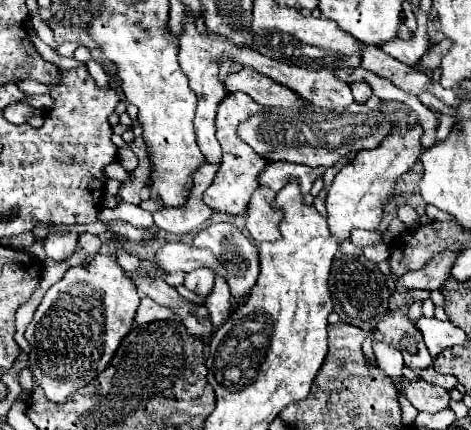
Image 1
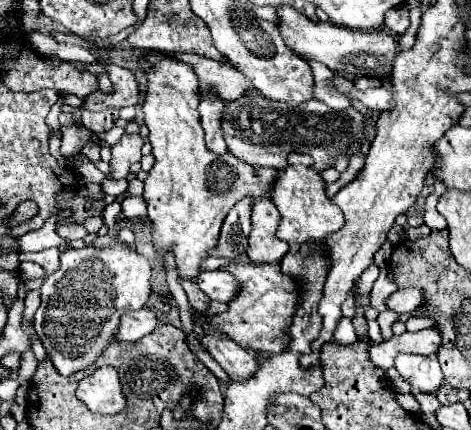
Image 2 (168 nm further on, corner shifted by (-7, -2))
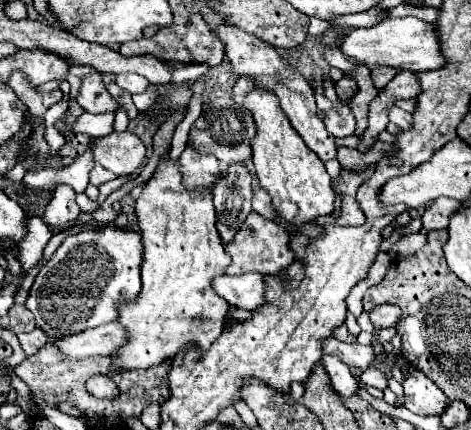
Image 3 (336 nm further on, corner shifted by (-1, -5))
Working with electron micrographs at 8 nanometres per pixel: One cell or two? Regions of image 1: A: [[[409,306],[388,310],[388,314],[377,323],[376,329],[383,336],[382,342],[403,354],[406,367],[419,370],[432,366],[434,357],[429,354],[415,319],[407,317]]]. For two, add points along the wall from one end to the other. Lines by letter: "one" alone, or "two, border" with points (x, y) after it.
A: one

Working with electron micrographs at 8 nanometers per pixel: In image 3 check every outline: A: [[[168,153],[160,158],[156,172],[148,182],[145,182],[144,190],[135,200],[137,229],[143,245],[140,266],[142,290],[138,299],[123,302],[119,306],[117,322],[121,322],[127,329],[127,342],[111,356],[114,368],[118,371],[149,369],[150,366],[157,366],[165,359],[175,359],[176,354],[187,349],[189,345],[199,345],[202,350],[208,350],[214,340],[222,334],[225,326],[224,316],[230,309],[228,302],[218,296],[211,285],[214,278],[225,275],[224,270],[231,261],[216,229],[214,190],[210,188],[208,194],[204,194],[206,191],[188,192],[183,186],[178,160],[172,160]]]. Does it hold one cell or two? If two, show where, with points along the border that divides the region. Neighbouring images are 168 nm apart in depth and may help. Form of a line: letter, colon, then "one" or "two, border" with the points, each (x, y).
A: one

